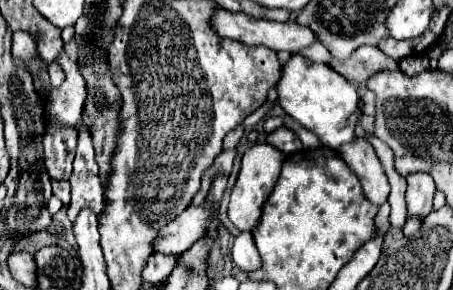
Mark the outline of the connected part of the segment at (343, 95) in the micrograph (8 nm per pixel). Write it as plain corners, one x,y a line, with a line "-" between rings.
292,56
282,68
278,82
278,104
288,116
298,120
306,130
314,132
328,148
338,150
356,138
356,123
361,118
358,110
358,90
344,76
322,62
312,62
304,56

